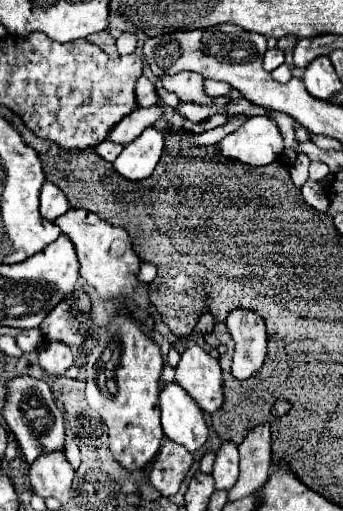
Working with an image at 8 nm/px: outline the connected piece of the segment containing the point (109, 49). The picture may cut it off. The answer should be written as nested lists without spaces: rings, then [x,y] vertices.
[[[99,31],[99,33],[93,33],[93,35],[89,35],[89,37],[85,37],[87,41],[91,41],[93,45],[97,45],[99,49],[103,49],[109,57],[119,57],[119,53],[117,53],[117,47],[115,47],[115,39],[107,33],[107,31]]]

